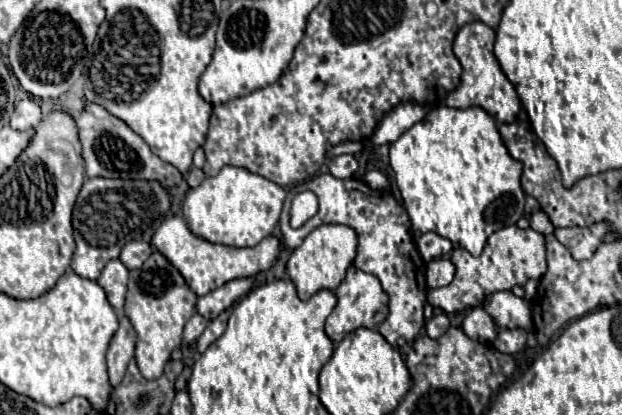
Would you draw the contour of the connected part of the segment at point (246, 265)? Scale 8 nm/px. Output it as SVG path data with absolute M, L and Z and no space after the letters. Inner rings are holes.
M180 216L166 218L160 228L154 232L152 244L182 272L184 280L190 284L190 288L198 294L204 296L222 284L238 278L254 278L258 272L266 272L274 266L274 262L280 256L280 240L276 236L264 238L256 248L232 248L232 246L218 246L210 244L198 236L194 236L186 222Z

